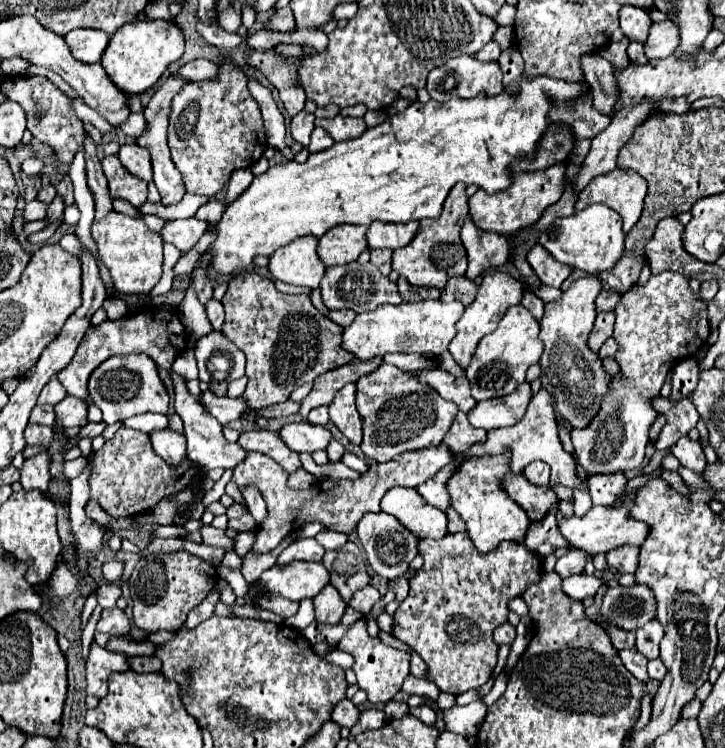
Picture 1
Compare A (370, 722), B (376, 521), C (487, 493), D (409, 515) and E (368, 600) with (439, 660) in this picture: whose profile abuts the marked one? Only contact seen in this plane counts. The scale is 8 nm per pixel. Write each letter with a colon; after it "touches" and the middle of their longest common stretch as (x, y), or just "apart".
A: apart
B: touches (417, 546)
C: touches (490, 549)
D: touches (433, 538)
E: apart

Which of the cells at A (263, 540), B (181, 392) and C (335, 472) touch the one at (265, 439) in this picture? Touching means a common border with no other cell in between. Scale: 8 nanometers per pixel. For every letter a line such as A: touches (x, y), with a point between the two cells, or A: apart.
A: touches (271, 459)
B: touches (242, 446)
C: touches (299, 460)

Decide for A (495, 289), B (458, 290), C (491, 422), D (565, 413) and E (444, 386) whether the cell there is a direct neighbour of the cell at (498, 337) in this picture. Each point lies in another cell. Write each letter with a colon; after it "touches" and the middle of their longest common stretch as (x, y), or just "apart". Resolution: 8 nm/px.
A: touches (490, 333)
B: apart
C: touches (501, 396)
D: touches (540, 340)
E: touches (470, 389)

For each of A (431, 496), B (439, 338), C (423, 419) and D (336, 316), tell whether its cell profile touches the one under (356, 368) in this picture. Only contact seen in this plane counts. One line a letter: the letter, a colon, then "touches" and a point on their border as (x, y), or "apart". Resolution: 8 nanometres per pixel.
A: apart
B: touches (367, 361)
C: touches (368, 373)
D: apart

